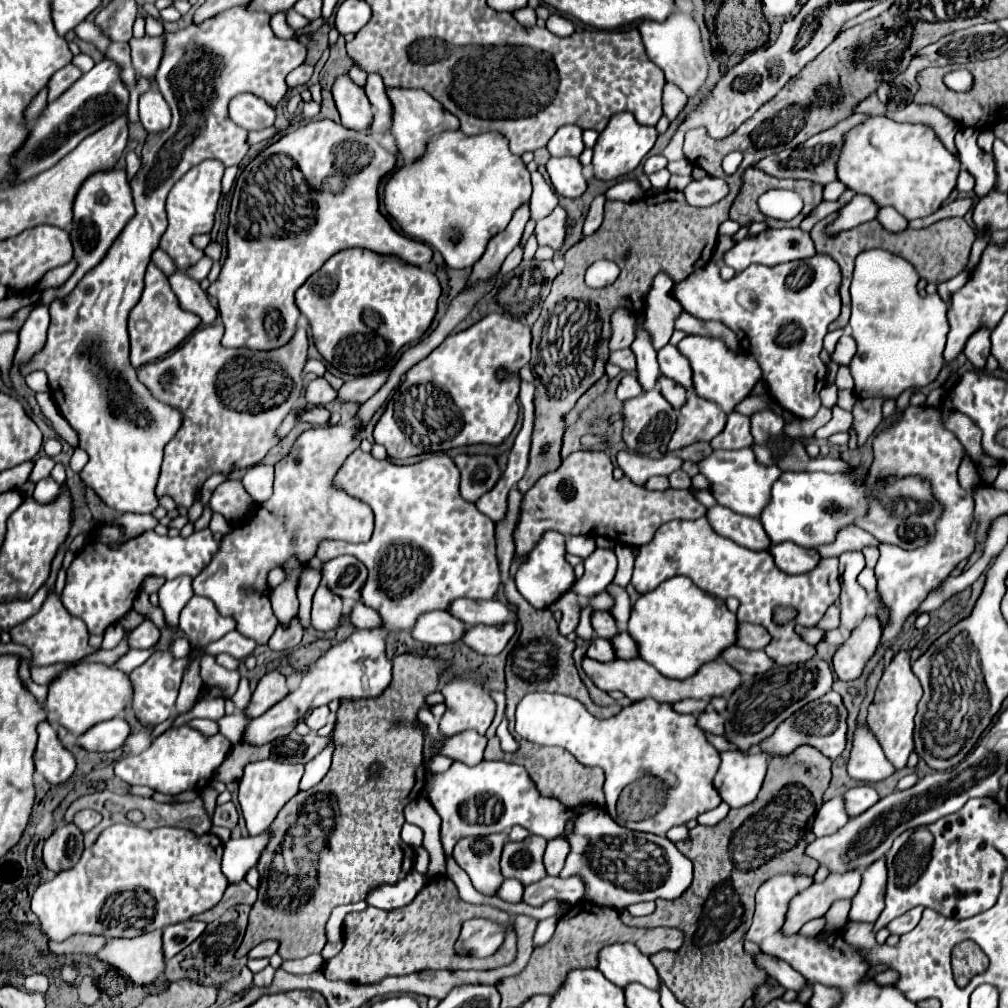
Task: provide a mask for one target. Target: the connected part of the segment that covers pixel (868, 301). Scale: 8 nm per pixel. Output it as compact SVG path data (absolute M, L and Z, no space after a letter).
M866 250L856 258L854 278L850 286L852 294L852 318L850 328L858 344L858 352L850 362L850 372L856 382L854 392L858 398L898 398L908 388L922 388L936 380L944 366L944 344L948 334L946 310L948 306L938 294L922 298L916 290L918 274L910 262L886 252L886 250Z

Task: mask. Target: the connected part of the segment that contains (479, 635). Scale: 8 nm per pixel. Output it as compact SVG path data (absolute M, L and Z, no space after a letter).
M502 624L502 626L470 626L464 634L464 642L476 650L478 654L500 654L506 644L510 642L510 638L516 632L516 624Z

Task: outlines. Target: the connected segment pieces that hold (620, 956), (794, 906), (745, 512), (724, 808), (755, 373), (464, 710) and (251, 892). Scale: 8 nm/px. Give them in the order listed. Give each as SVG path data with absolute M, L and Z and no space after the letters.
M612 944L602 948L598 970L620 988L638 982L658 992L662 984L662 978L658 976L650 958L632 944Z
M860 870L844 872L844 874L830 872L824 882L812 884L810 888L806 888L798 896L794 896L790 902L788 914L786 914L784 928L782 928L784 936L798 934L798 930L808 920L824 916L836 900L854 898L854 894L860 888L860 878L862 878Z
M752 448L742 450L714 450L708 458L698 462L700 472L710 480L712 494L718 500L720 506L726 506L742 516L760 518L760 512L764 510L764 504L768 504L768 496L772 490L772 484L786 472L780 466L760 466L754 458Z
M720 804L718 808L714 808L714 810L708 810L706 814L702 814L702 816L698 816L698 822L700 824L706 824L706 826L712 826L712 824L720 824L726 816L728 816L728 812L730 812L730 808L728 808L728 804Z
M686 336L680 344L678 350L684 352L684 356L688 356L690 366L692 366L692 380L694 380L694 392L706 400L716 402L726 414L730 414L734 410L734 406L746 398L752 390L752 386L762 378L760 368L756 364L756 360L746 354L746 356L738 356L734 352L730 352L720 340L712 340L706 336Z
M466 670L460 676L454 676L440 692L442 692L444 704L446 704L446 712L440 720L440 732L444 736L452 736L462 730L468 730L468 728L474 728L480 734L484 734L488 730L488 726L492 724L494 714L496 714L496 704L494 704L492 696L486 692L486 674L482 674L480 670Z
M242 880L240 884L230 884L228 890L226 890L226 894L224 894L224 898L212 910L208 910L206 914L202 914L200 920L212 922L220 914L224 914L230 906L236 906L236 904L254 904L254 902L256 902L256 890L246 880Z

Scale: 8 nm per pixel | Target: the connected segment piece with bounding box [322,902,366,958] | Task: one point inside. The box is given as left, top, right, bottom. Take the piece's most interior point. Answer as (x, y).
(334, 927)

